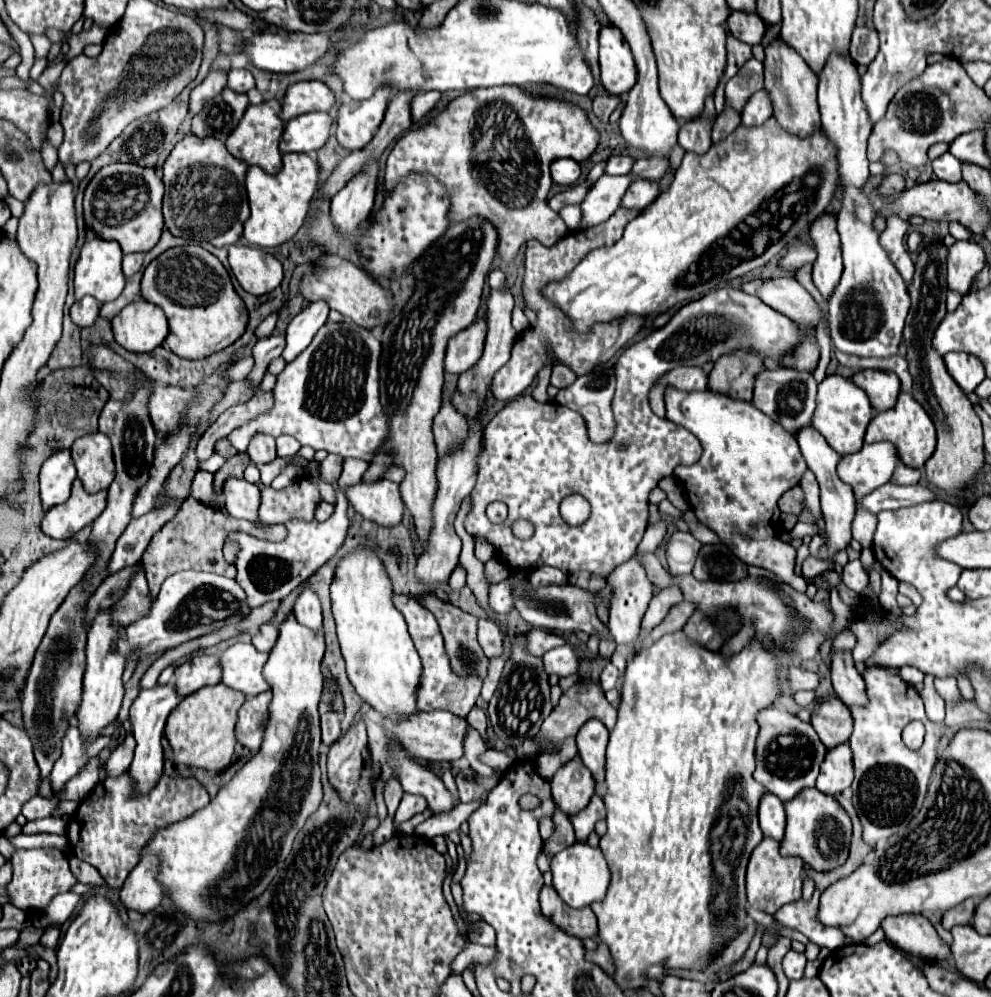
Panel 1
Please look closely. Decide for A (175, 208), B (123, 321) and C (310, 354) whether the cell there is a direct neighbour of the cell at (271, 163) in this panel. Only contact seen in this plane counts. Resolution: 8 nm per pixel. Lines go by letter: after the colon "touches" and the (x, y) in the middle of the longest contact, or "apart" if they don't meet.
A: touches (235, 156)
B: apart
C: apart

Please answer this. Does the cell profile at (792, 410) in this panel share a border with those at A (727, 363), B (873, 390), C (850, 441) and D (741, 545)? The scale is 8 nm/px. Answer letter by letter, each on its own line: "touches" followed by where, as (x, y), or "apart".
A: touches (755, 383)
B: apart
C: touches (815, 405)
D: touches (772, 419)

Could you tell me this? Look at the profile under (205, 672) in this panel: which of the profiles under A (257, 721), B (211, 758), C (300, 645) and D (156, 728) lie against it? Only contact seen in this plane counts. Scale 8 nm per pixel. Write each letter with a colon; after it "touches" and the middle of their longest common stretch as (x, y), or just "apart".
A: apart
B: touches (201, 687)
C: apart
D: touches (178, 689)

